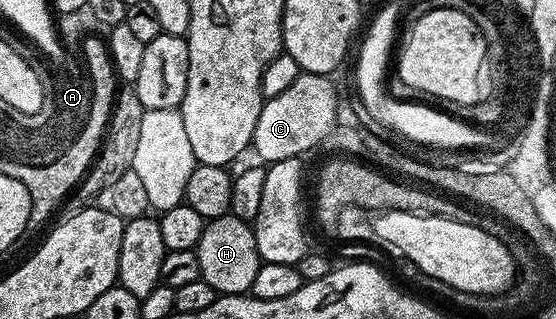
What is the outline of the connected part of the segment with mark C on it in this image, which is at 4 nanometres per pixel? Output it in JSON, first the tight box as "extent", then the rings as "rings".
{"extent":[250,72,338,164],"rings":[[[313,72],[294,78],[294,83],[282,90],[282,94],[265,99],[262,114],[258,114],[258,126],[250,145],[251,151],[261,156],[261,161],[273,164],[282,158],[303,157],[312,147],[320,146],[325,138],[336,128],[336,103],[338,94],[328,76]]]}

